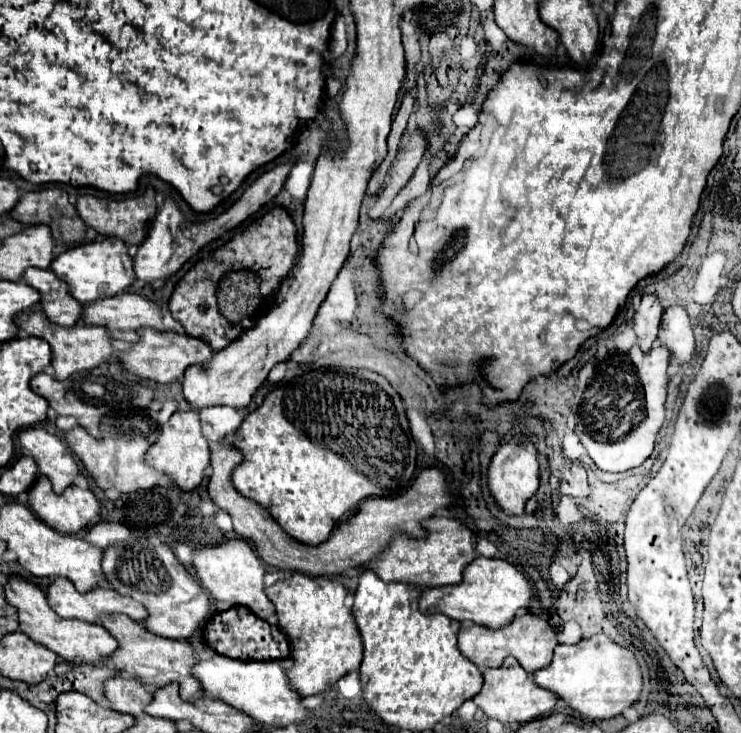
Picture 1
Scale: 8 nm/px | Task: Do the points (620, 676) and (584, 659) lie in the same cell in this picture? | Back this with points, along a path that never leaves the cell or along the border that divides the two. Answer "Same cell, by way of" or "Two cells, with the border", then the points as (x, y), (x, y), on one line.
Same cell, by way of (602, 660)

